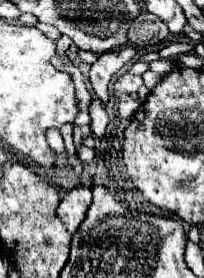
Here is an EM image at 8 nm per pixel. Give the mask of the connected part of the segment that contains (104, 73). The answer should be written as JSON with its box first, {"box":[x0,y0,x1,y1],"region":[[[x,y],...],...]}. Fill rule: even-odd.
{"box":[91,47,137,105],"region":[[[125,47],[97,57],[95,65],[91,67],[91,87],[93,87],[93,93],[103,101],[103,105],[109,103],[109,81],[119,69],[131,63],[135,55],[137,55],[135,49]]]}

